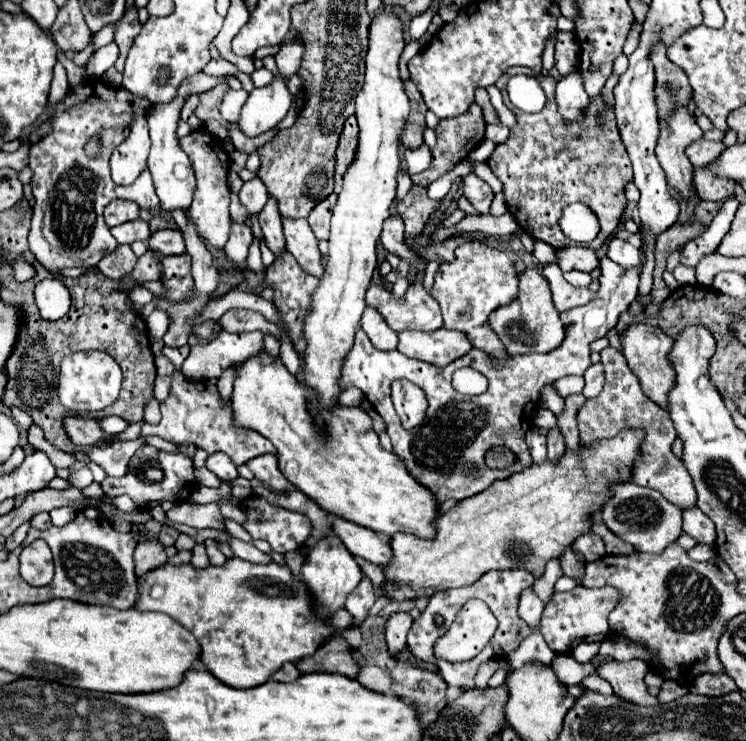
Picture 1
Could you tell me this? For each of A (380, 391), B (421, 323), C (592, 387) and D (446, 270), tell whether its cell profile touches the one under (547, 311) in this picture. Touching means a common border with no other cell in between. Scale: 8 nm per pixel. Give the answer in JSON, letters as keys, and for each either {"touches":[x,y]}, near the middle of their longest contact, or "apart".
{"A":{"touches":[550,350]},"B":"apart","C":"apart","D":{"touches":[497,308]}}

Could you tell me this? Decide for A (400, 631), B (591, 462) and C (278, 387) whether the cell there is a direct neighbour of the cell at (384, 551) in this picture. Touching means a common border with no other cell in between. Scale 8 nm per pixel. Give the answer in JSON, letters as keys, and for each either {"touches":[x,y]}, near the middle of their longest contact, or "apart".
{"A":"apart","B":{"touches":[392,553]},"C":{"touches":[355,523]}}

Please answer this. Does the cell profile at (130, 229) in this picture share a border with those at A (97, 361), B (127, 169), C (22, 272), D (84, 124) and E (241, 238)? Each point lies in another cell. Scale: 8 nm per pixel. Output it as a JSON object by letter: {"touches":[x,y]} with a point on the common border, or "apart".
{"A":"apart","B":"apart","C":"apart","D":{"touches":[113,236]},"E":"apart"}

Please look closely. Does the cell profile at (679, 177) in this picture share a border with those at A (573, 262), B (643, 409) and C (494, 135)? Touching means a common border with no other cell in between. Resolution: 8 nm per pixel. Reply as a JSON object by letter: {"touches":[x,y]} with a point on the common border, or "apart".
{"A":"apart","B":"apart","C":"apart"}

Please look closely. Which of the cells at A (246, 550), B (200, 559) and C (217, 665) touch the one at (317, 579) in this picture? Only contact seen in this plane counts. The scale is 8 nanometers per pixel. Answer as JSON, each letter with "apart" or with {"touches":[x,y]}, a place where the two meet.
{"A":"apart","B":"apart","C":{"touches":[314,600]}}

